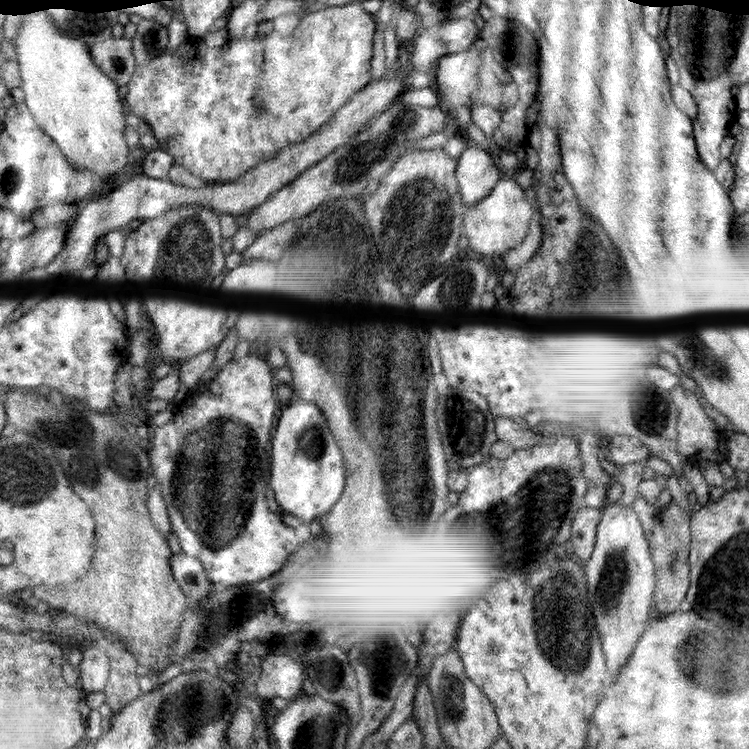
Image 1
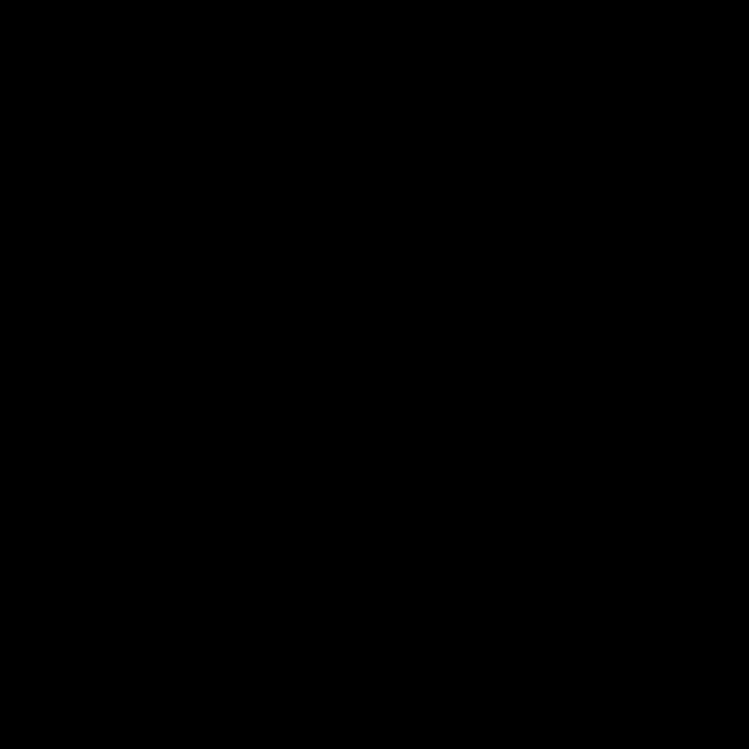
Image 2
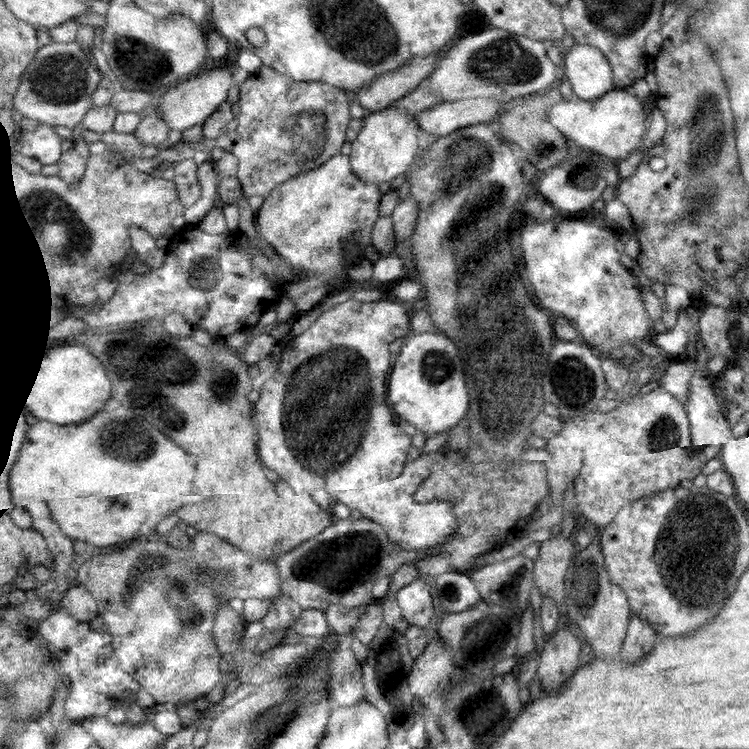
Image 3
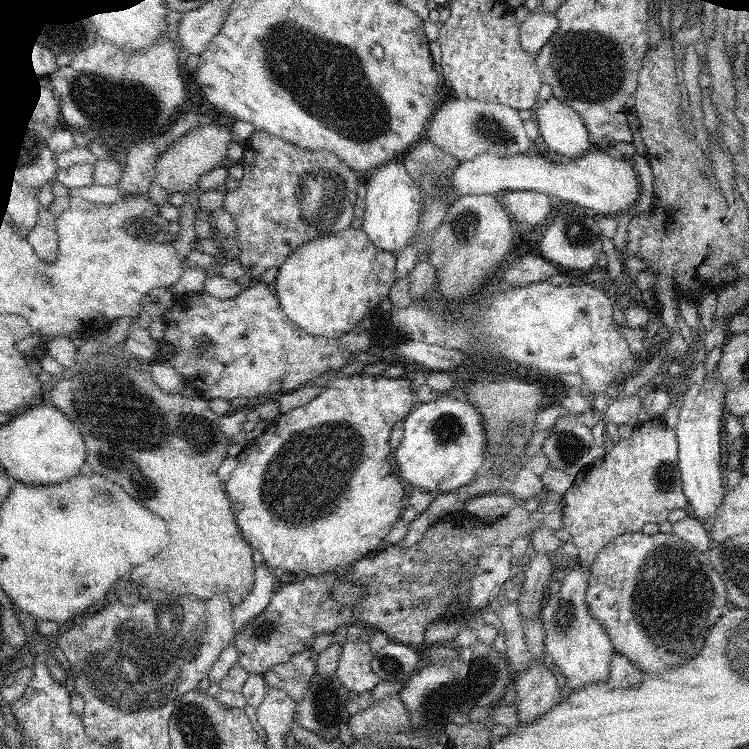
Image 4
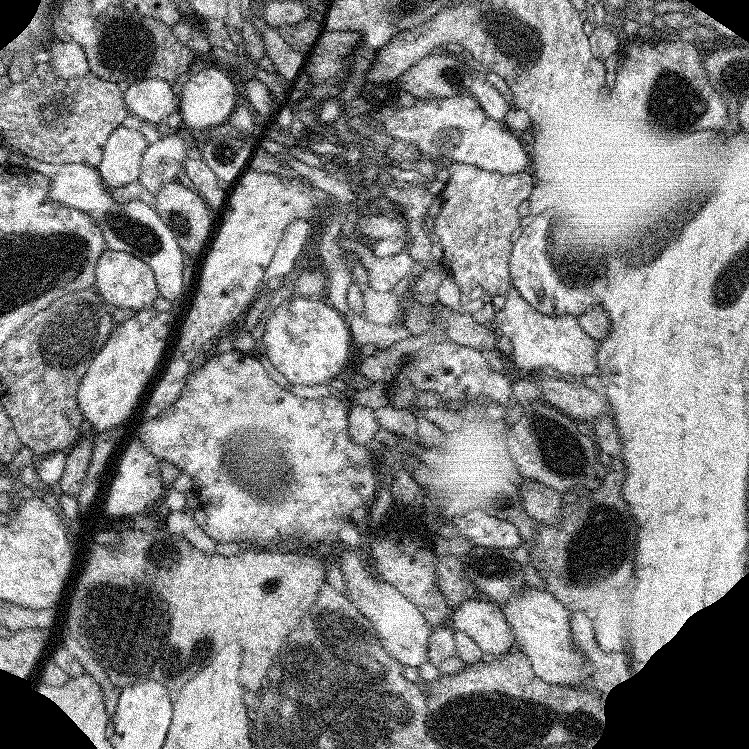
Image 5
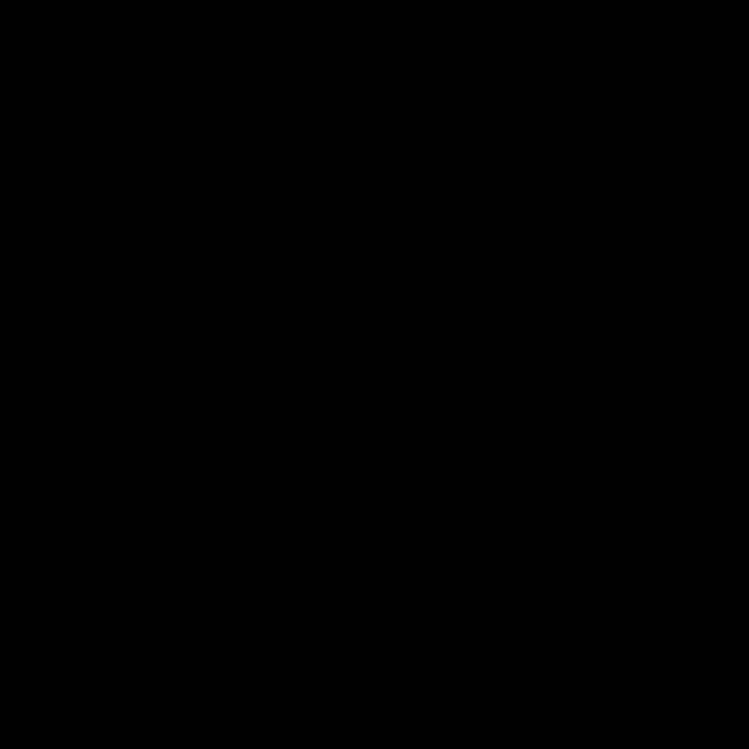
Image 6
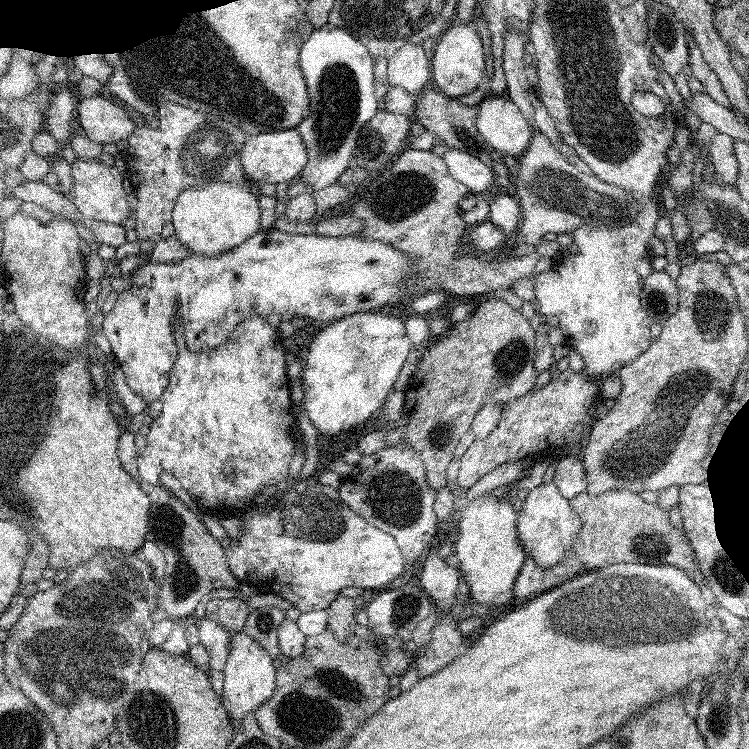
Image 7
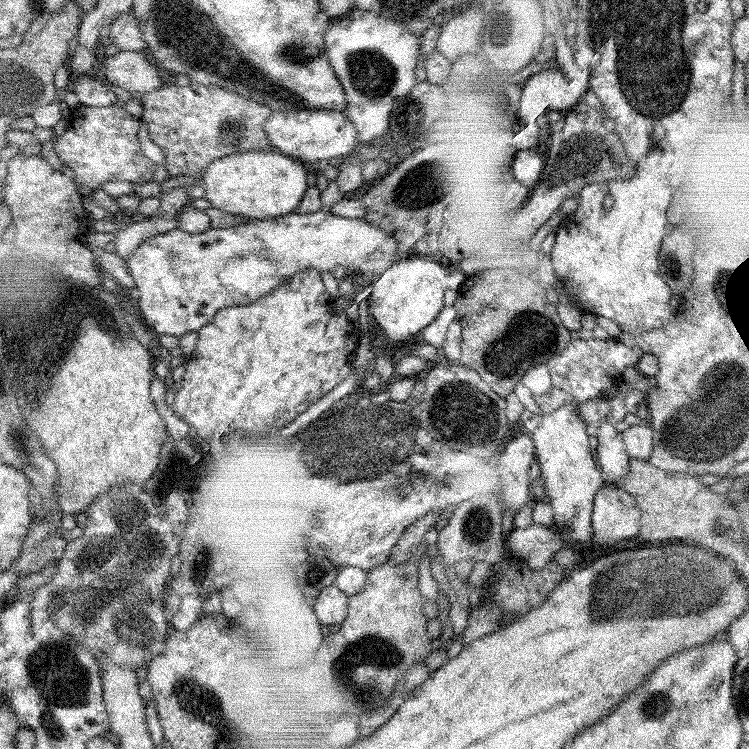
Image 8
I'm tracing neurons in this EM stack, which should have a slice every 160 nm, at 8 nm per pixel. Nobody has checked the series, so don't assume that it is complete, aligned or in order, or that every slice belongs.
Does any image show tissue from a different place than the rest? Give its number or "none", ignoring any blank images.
none

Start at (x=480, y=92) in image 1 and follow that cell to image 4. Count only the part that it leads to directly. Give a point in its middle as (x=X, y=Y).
(x=534, y=32)

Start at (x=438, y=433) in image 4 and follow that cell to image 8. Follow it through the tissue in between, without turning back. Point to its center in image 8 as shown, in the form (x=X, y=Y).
(x=408, y=297)

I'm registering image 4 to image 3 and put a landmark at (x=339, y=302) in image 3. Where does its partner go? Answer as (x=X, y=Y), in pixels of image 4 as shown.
(x=343, y=381)

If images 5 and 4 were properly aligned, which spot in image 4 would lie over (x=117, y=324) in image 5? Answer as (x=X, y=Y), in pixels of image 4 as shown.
(x=356, y=220)

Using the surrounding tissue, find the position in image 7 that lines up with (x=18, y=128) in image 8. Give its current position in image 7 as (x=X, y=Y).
(x=11, y=175)

